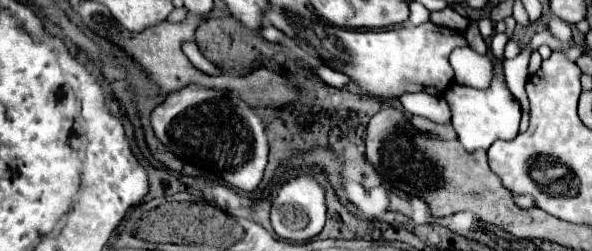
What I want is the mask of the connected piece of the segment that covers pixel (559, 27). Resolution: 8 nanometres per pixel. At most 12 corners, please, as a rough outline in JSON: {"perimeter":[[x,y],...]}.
{"perimeter":[[551,18],[549,30],[561,40],[571,38],[571,24]]}

